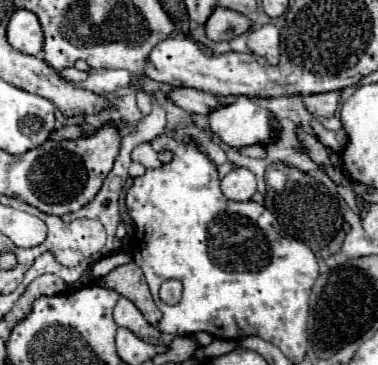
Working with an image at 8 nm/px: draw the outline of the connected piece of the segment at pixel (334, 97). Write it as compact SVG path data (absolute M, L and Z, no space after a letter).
M338 91L330 93L316 93L316 95L306 95L304 97L304 107L314 115L314 117L332 117L338 105Z

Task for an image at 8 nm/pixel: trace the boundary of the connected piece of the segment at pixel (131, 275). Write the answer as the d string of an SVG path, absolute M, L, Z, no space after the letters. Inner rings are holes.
M128 263L128 265L120 265L114 271L110 271L106 277L98 279L100 285L108 285L110 289L116 289L122 297L130 299L146 317L146 321L156 327L162 319L162 311L156 307L156 303L152 301L150 289L144 281L144 273L136 263Z

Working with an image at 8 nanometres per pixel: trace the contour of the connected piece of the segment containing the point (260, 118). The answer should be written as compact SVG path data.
M236 97L234 103L210 113L210 129L222 139L222 143L226 143L234 149L242 149L242 147L250 147L250 145L274 147L282 137L282 129L278 123L272 123L272 117L276 117L276 115L272 111L256 105L252 99Z

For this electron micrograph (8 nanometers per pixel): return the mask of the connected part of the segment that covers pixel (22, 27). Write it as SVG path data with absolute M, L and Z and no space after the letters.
M18 9L12 13L8 23L8 41L10 45L26 55L38 55L42 51L42 29L38 23L38 17L34 13L28 13L26 9Z

